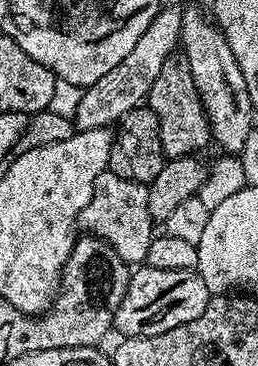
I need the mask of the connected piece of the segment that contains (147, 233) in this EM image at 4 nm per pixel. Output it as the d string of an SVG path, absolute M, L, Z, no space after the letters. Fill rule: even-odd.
M104 170L94 184L90 204L82 208L78 226L84 234L92 234L96 238L106 240L129 267L136 268L146 263L146 252L150 252L150 244L154 237L154 220L150 216L147 185L126 180L112 170Z

